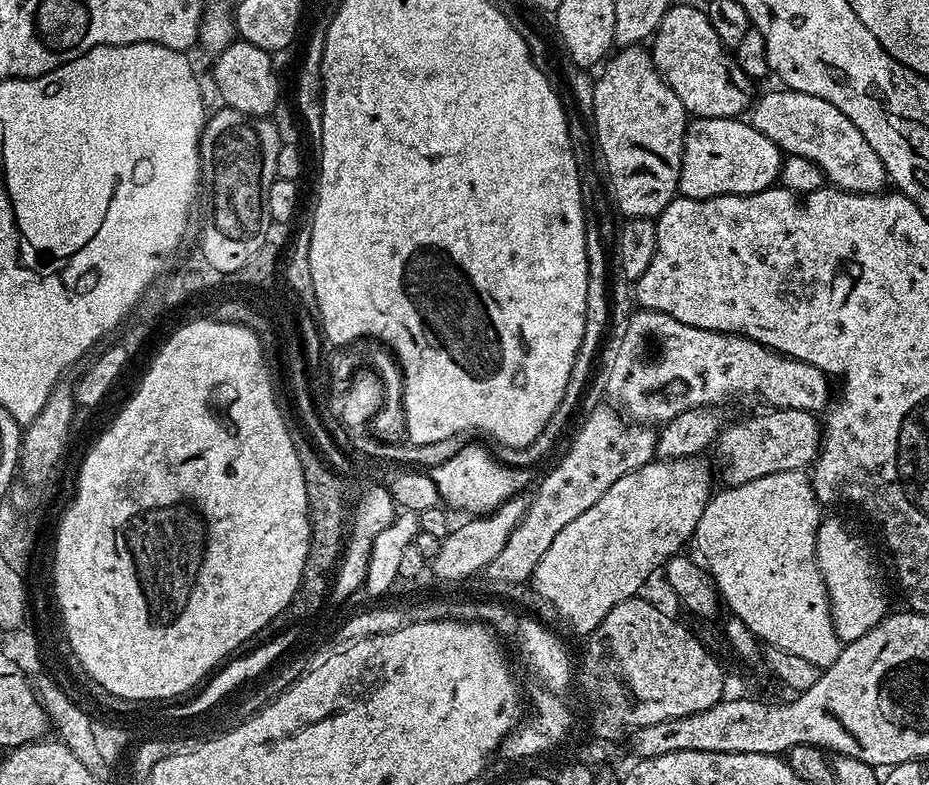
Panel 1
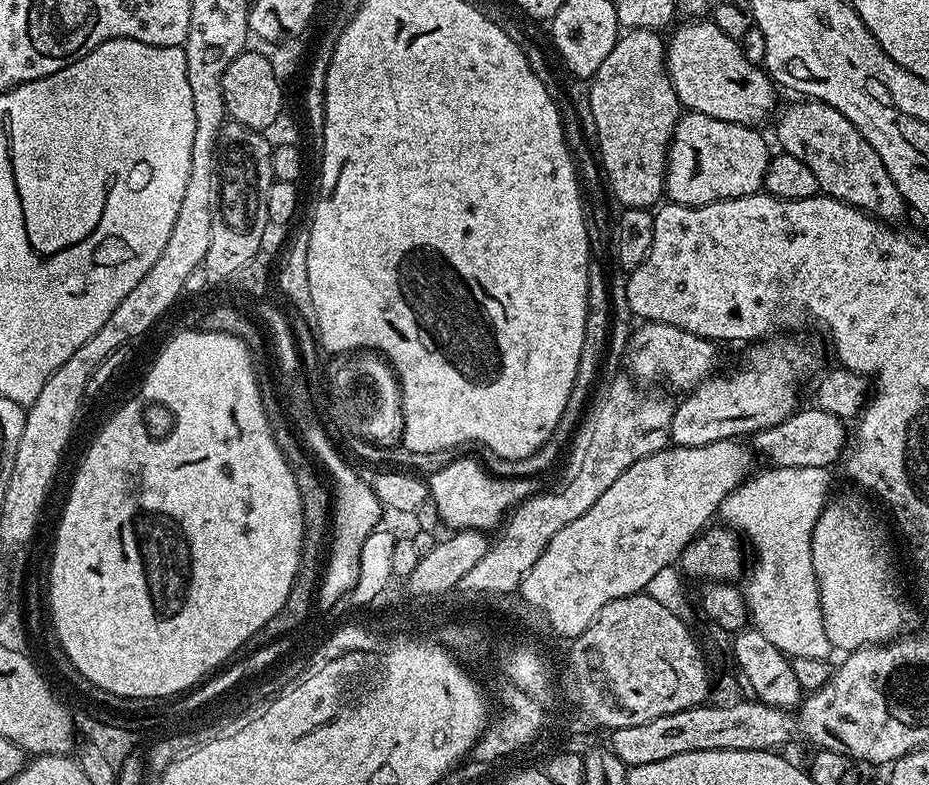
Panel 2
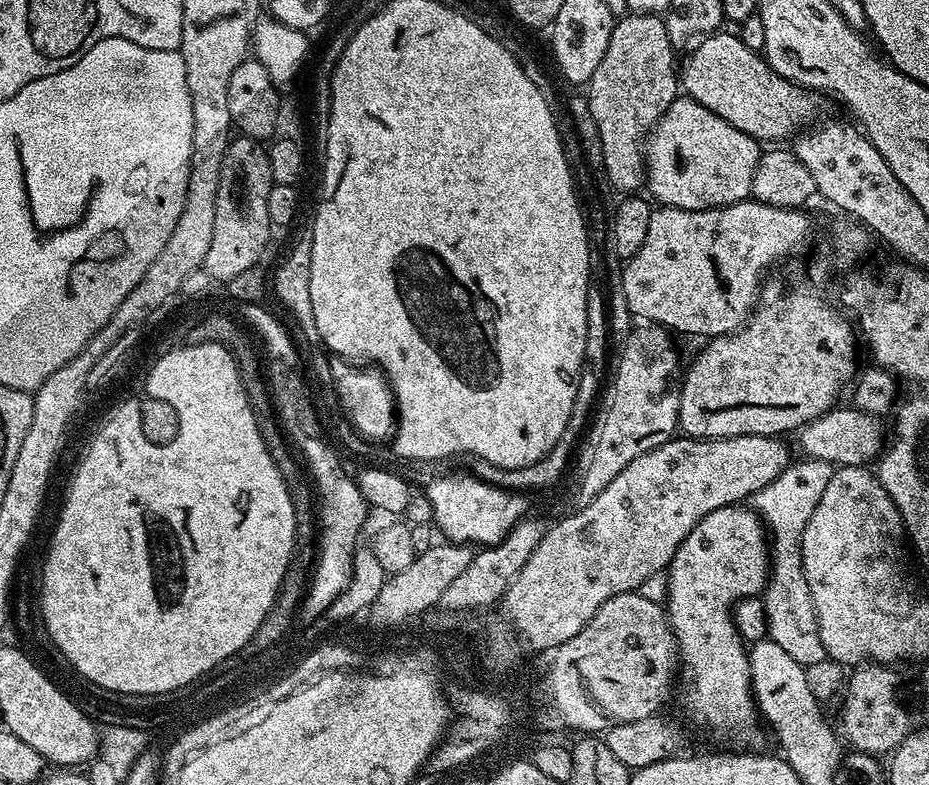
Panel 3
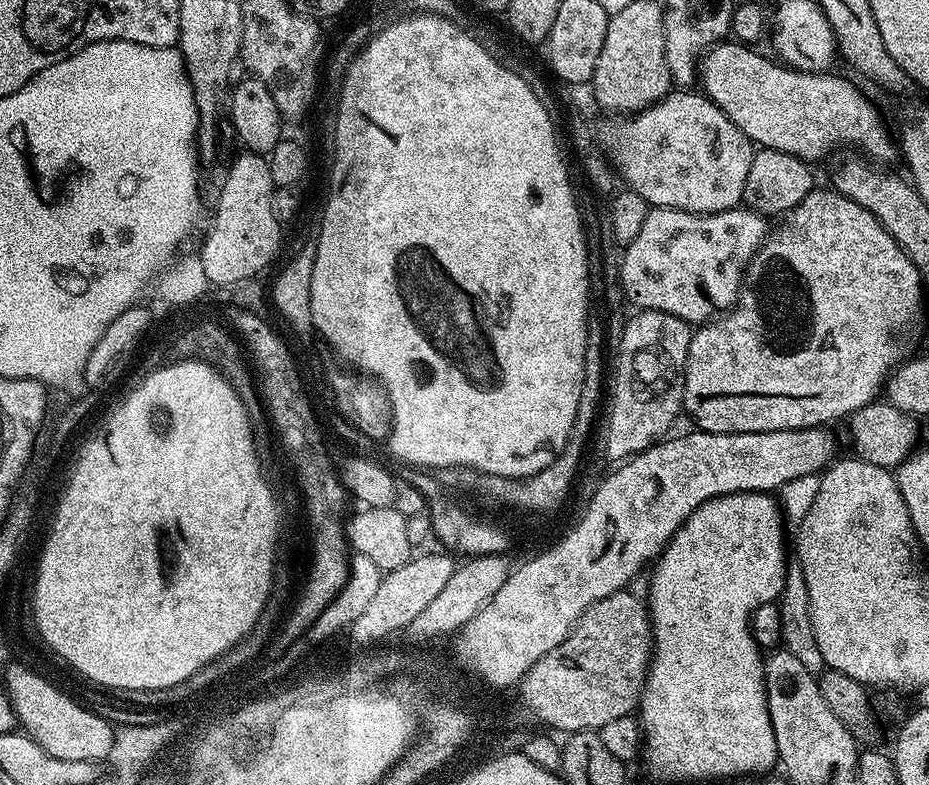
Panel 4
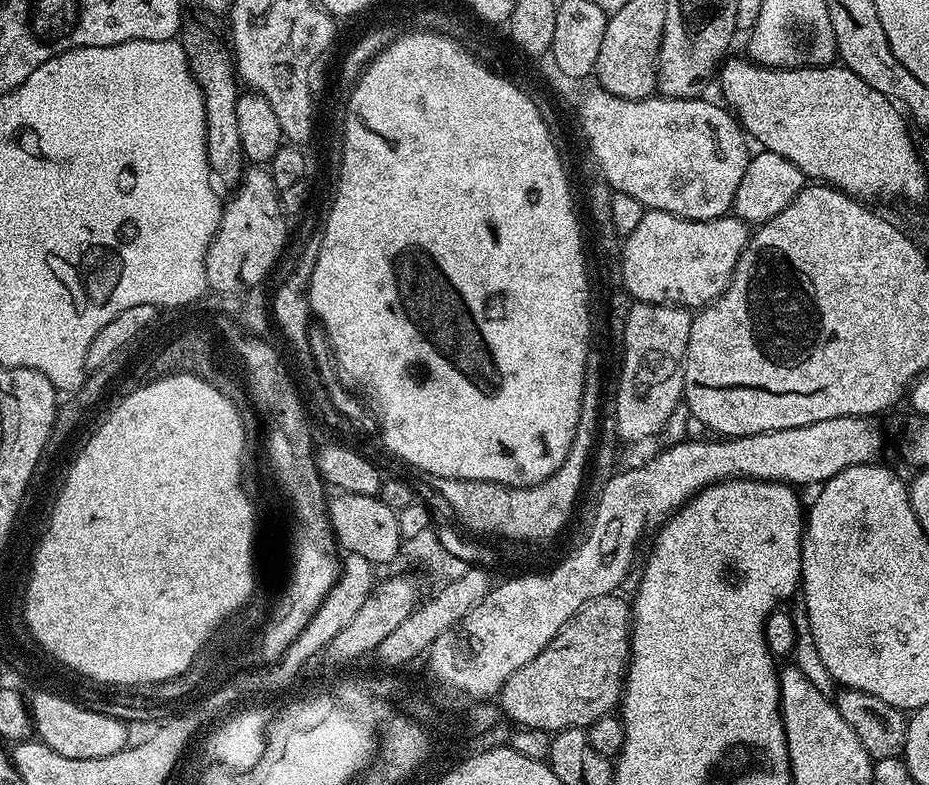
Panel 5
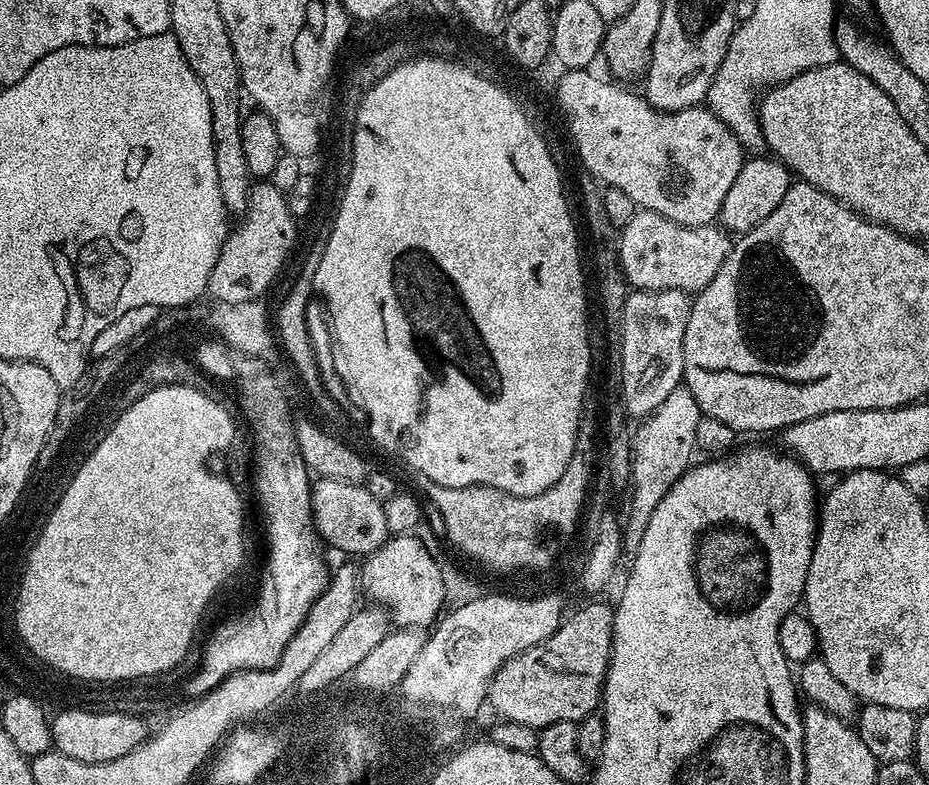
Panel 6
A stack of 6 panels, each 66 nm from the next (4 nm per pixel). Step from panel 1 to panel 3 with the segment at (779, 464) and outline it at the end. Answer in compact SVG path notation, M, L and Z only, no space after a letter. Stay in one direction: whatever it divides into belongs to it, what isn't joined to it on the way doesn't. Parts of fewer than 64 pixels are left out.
M837 406L823 412L809 424L803 424L794 439L800 443L805 457L810 460L830 462L833 466L868 466L879 457L886 447L886 428L880 425L879 415L863 412L851 406Z

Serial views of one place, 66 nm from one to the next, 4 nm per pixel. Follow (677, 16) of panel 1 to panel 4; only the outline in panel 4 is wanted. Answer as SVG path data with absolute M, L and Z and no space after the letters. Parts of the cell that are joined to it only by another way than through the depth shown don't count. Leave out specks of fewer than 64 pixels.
M721 42L705 52L698 80L701 85L704 83L703 95L713 100L722 114L726 114L726 118L730 118L730 122L734 122L734 126L738 126L738 130L742 130L742 134L746 134L753 145L761 149L773 148L779 152L794 154L805 162L820 160L843 144L853 144L854 147L861 148L856 149L861 153L869 152L864 154L876 162L890 159L892 152L894 156L894 136L893 133L892 136L888 133L879 110L846 79L832 76L828 72L797 72L795 68L789 68L775 59L767 60L762 53L756 52L760 50L755 47L739 42L728 43Z

